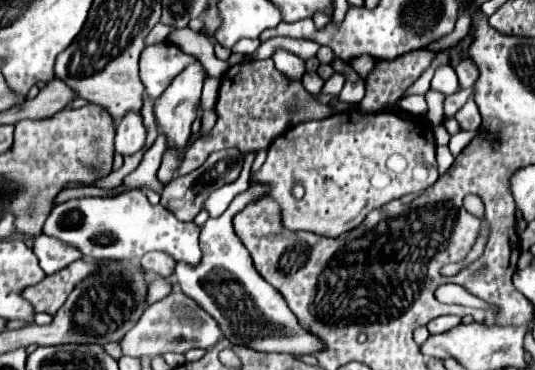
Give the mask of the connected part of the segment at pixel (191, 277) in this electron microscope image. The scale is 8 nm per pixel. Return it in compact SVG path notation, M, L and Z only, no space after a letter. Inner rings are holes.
M250 182L249 190L239 194L219 218L209 218L201 226L199 236L203 260L197 266L177 264L175 278L179 288L219 322L223 336L229 338L233 344L243 344L261 352L315 354L315 348L321 350L323 344L311 332L305 332L299 326L295 314L287 308L283 296L259 276L249 252L243 248L241 240L237 240L237 234L231 226L231 220L237 212L241 212L251 200L265 195L268 191L269 186Z

